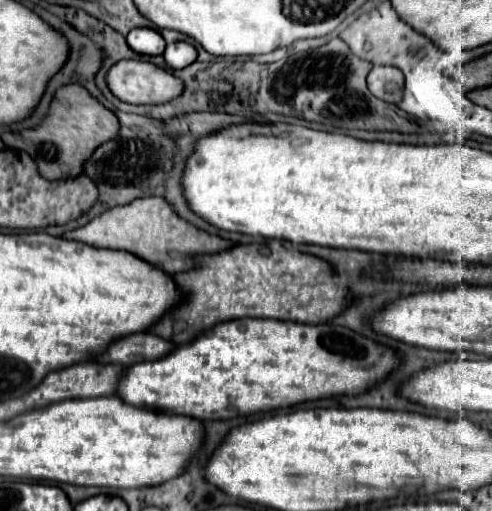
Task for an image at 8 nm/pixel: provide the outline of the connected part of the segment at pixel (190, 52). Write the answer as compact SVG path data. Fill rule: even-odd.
M173 42L173 44L167 44L163 58L171 70L179 70L195 62L197 50L187 42Z

